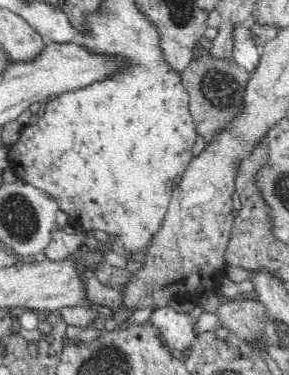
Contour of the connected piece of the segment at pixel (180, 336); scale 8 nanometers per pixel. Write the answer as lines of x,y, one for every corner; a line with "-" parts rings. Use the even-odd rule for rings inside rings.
166,305
156,308
149,318
150,324
162,334
170,348
184,351
190,348
196,339
194,327
198,321
198,313
200,313
198,305
188,313
174,311

